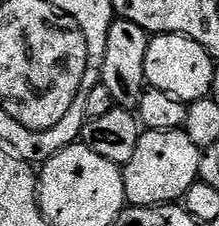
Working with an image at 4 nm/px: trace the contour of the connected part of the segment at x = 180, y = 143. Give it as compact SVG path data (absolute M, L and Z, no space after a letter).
M182 129L143 132L132 159L128 159L122 169L127 202L134 207L181 202L195 181L199 180L202 155L203 150L198 149Z

